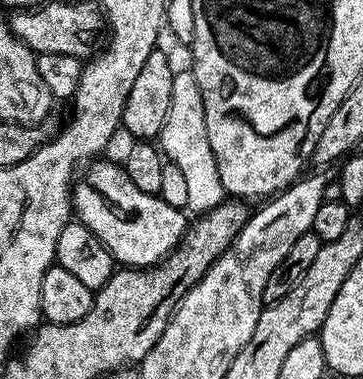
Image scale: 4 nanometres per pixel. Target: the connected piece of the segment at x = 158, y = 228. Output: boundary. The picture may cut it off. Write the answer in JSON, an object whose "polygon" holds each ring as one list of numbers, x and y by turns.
{"polygon":[[97,158,80,173,73,185,73,212,107,246,118,265,130,268,152,268,180,244,187,227,186,213,163,202,152,192,139,190,120,163]]}

